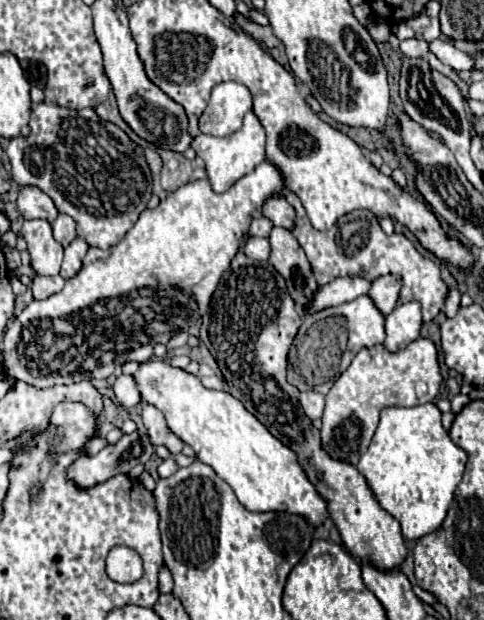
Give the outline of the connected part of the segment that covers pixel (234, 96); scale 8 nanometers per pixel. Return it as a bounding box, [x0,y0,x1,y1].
[200,82,250,136]

